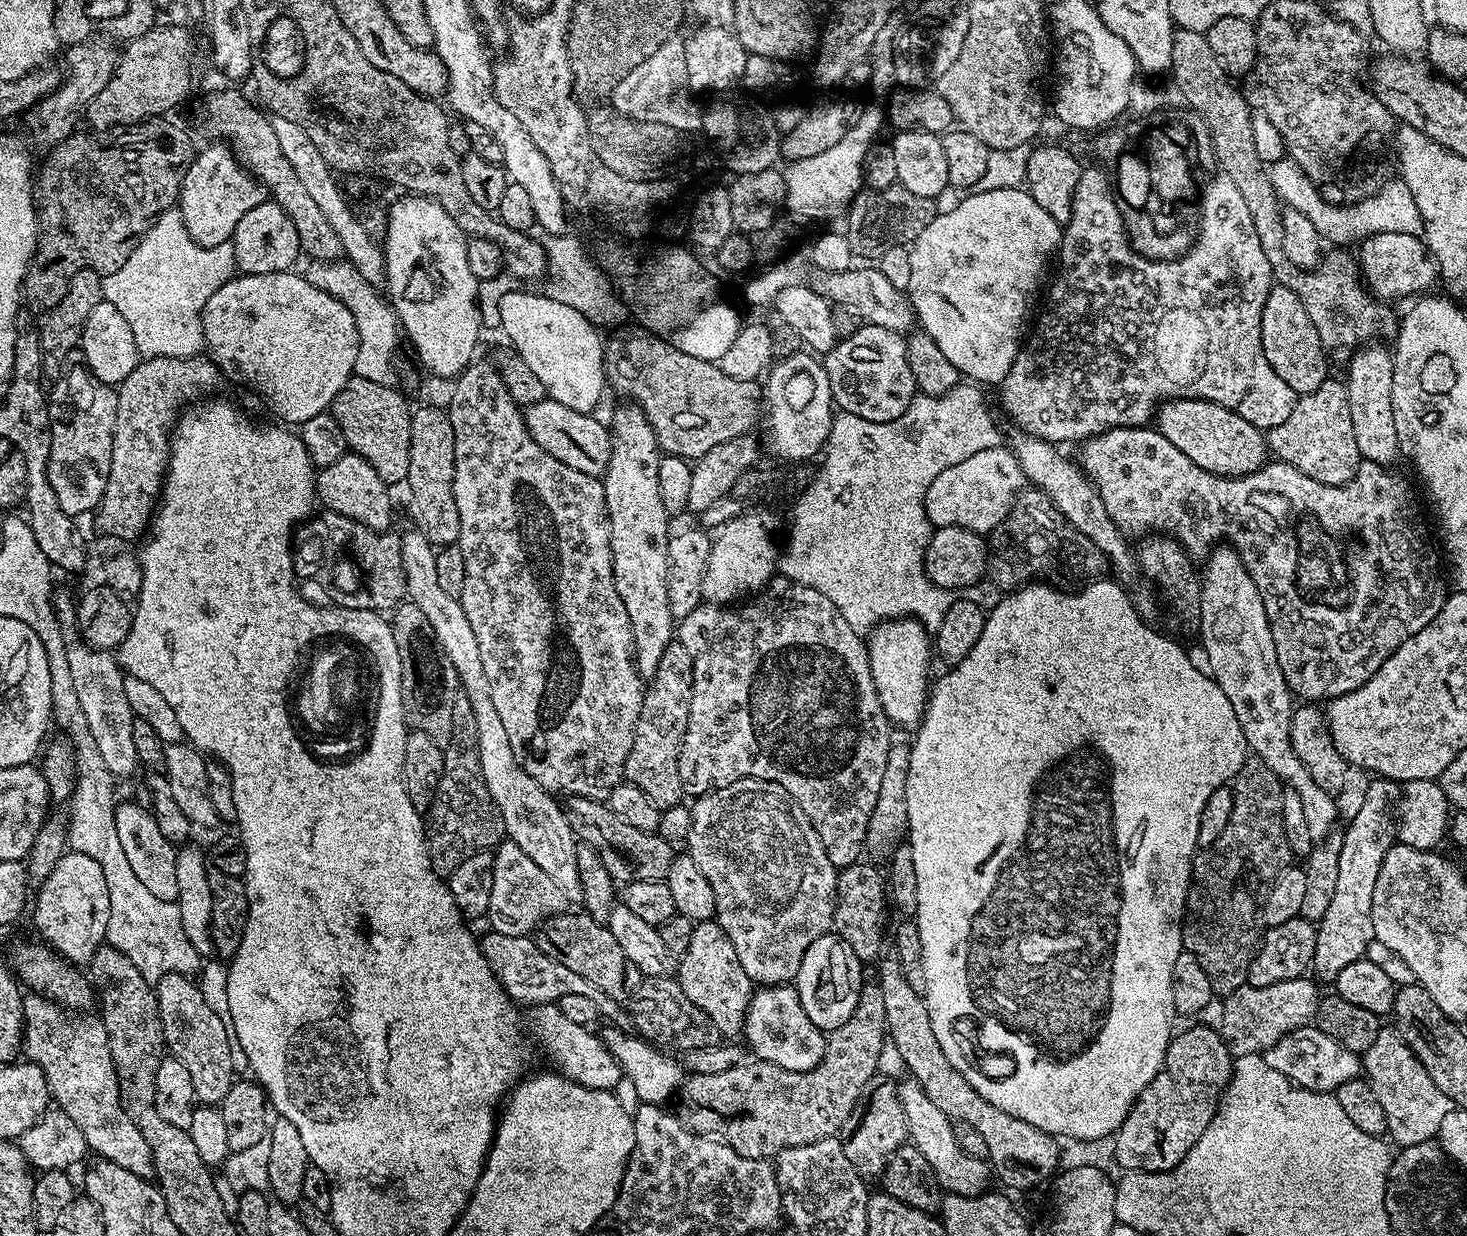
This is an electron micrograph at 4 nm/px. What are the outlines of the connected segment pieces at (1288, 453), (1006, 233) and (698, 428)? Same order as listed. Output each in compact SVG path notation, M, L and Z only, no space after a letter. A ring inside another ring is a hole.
M1329 378L1310 394L1299 397L1290 418L1267 429L1269 453L1279 463L1294 466L1302 474L1323 484L1349 484L1360 469L1361 455L1350 422L1348 390L1343 383Z
M1023 187L986 190L985 192L973 191L965 196L968 197L958 201L949 212L941 211L932 219L930 226L926 226L926 230L922 230L922 234L918 234L918 238L912 241L908 248L910 286L906 291L912 302L912 311L919 327L926 334L930 334L930 338L934 338L934 342L938 342L938 350L942 350L942 354L946 354L946 359L959 370L961 377L980 386L985 386L984 384L999 386L1006 378L1006 374L1010 374L1010 366L1014 366L1014 358L1021 350L1022 337L1025 335L1024 323L1027 322L1028 311L1031 310L1032 303L1036 300L1036 291L1039 290L1040 283L1044 280L1044 267L1048 264L1048 255L1051 252L1053 255L1060 247L1062 226L1058 222L1054 222L1054 218L1050 218L1050 214L1046 214L1046 210L1042 210L1042 206L1038 206L1038 202L1034 202L1032 195Z
M631 323L607 337L604 374L611 391L621 392L646 414L661 453L695 462L706 450L714 450L718 442L749 435L748 424L762 412L762 388L757 381L730 378L719 366L714 367L713 361L682 354L669 340L655 336L639 323ZM696 376L700 376L700 388L708 395L700 408L696 405ZM679 396L684 396L681 404Z

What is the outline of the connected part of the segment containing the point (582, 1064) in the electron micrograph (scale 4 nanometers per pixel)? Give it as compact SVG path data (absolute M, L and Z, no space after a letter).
M542 1004L531 1009L532 1036L544 1047L546 1055L552 1059L551 1067L575 1084L587 1088L612 1090L622 1077L620 1063L610 1054L608 1045L599 1035L592 1034L591 1027L570 1022L566 1014L556 1004Z

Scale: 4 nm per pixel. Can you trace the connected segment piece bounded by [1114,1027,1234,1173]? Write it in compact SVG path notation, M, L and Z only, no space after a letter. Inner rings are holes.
M1215 1027L1188 1028L1185 1032L1177 1031L1173 1035L1164 1055L1164 1065L1158 1074L1154 1074L1150 1086L1146 1086L1146 1090L1142 1090L1140 1097L1132 1103L1130 1114L1114 1134L1116 1160L1124 1172L1167 1173L1174 1166L1183 1165L1194 1142L1202 1138L1206 1126L1210 1126L1214 1118L1224 1088L1232 1076L1233 1059Z

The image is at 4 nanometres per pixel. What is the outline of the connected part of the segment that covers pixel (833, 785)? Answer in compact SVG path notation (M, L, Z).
M773 579L772 583L759 595L744 603L748 602L749 604L744 604L741 608L701 602L693 612L686 614L679 621L678 643L686 646L686 650L690 650L690 658L694 662L690 718L686 726L684 741L680 743L680 753L676 763L683 795L699 798L739 780L774 782L782 786L782 790L786 790L786 794L790 794L790 798L798 802L806 818L810 818L810 826L814 826L818 838L822 838L822 846L826 846L826 858L830 858L832 865L838 870L848 868L865 855L864 843L867 827L870 826L870 814L874 814L874 806L882 790L882 773L886 770L886 758L894 743L893 725L882 710L882 702L878 702L878 694L870 674L868 645L865 637L857 632L854 626L850 626L846 618L842 618L838 606L834 606L834 602L826 598L826 594L818 594L818 590L810 590L810 586L802 586L793 580Z

